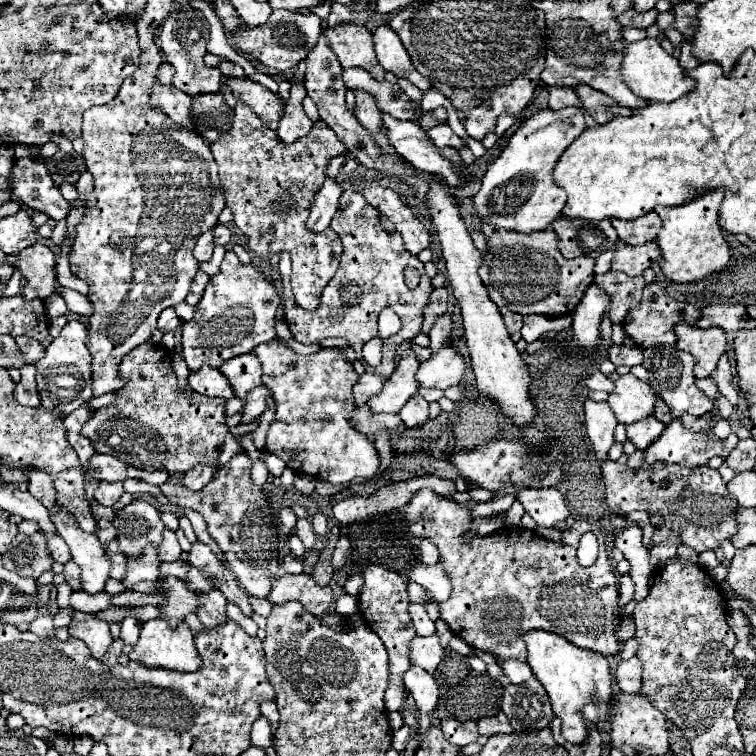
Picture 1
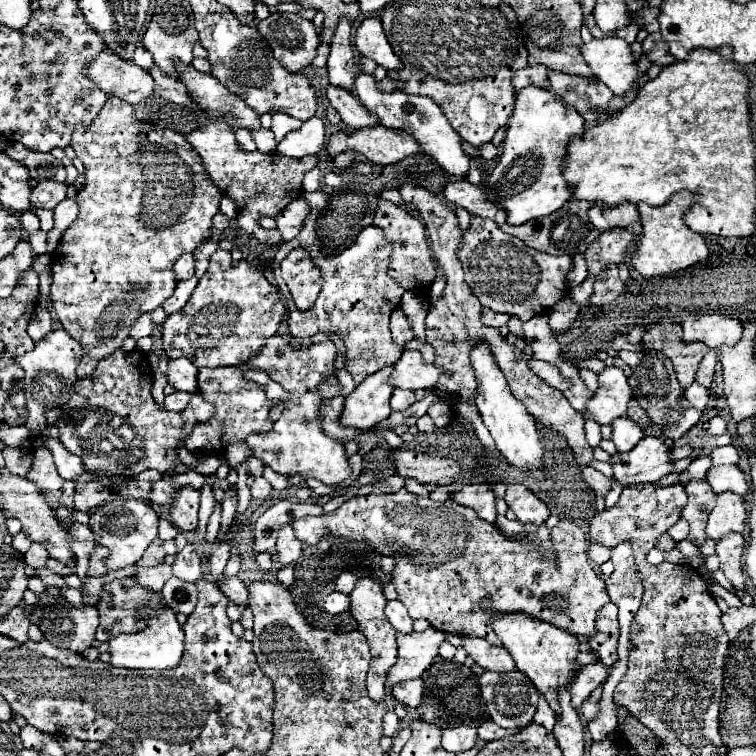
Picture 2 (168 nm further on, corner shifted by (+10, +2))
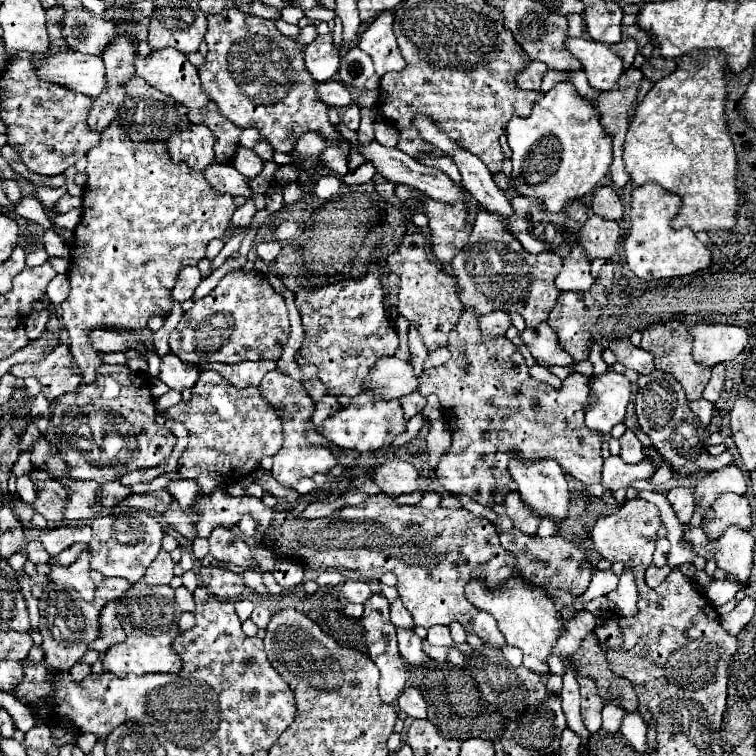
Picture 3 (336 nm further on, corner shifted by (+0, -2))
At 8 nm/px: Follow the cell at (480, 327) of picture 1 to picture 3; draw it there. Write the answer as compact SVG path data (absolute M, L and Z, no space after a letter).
M509 462L509 474L517 482L517 492L521 500L535 512L539 518L549 518L555 522L555 526L561 526L561 522L569 516L569 486L565 480L565 474L557 462Z

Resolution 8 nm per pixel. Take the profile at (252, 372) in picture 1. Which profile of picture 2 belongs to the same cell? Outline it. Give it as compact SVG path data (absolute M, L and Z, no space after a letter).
M219 366L219 368L205 368L205 370L199 368L199 386L203 398L215 404L215 414L213 418L209 418L209 422L197 426L197 430L193 430L193 434L189 436L187 448L191 452L201 454L201 450L203 452L209 450L205 454L221 454L221 450L227 448L227 444L233 440L245 440L247 434L251 432L271 430L273 422L269 420L269 408L273 404L267 400L265 390L259 384L249 382L243 376L241 366Z

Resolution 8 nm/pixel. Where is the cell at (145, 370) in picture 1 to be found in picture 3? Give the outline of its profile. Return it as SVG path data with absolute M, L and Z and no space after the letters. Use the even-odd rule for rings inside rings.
M127 366L117 368L121 372L97 374L93 384L81 384L75 392L53 400L53 426L85 424L83 428L57 428L57 438L53 442L69 464L69 478L73 480L105 484L127 472L157 466L157 462L171 456L175 446L175 436L165 426L155 424L155 400L149 396L147 378L131 372ZM91 414L95 416L89 420ZM79 432L89 436L89 446L81 446L79 436L83 434Z

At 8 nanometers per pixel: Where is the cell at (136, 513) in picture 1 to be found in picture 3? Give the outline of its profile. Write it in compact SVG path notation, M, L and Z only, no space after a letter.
M117 514L117 516L99 516L89 522L93 528L93 538L89 542L91 552L91 568L101 572L103 576L123 578L127 582L139 582L147 570L147 566L157 558L161 550L163 528L149 514Z

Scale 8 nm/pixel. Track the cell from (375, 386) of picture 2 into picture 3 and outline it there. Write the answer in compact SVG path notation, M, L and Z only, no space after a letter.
M359 394L351 398L351 404L345 408L339 408L333 416L327 418L321 426L315 428L319 434L323 434L331 444L347 450L357 452L373 452L379 448L389 446L399 434L407 430L407 422L403 418L403 410L399 406L399 400L381 400L371 398L371 394Z

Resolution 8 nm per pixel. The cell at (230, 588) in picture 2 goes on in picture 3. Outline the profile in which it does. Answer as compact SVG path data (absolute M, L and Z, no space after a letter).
M201 566L199 576L203 586L207 586L211 594L215 594L219 600L237 600L245 592L243 578L225 568Z

